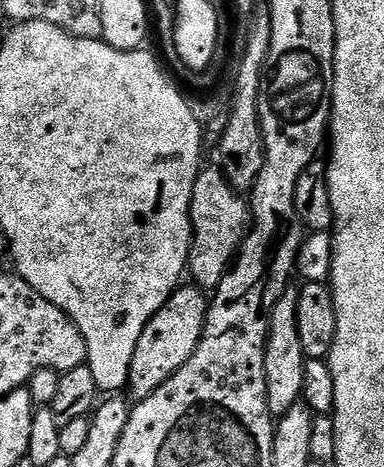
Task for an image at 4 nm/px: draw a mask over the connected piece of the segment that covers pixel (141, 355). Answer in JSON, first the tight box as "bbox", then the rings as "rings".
{"bbox":[127,286,208,401],"rings":[[[180,286],[167,299],[167,304],[145,326],[141,338],[137,342],[137,350],[133,350],[131,373],[127,379],[129,392],[135,395],[136,401],[153,395],[181,366],[193,358],[197,346],[203,337],[203,327],[207,325],[208,297],[204,289],[198,286]]]}

